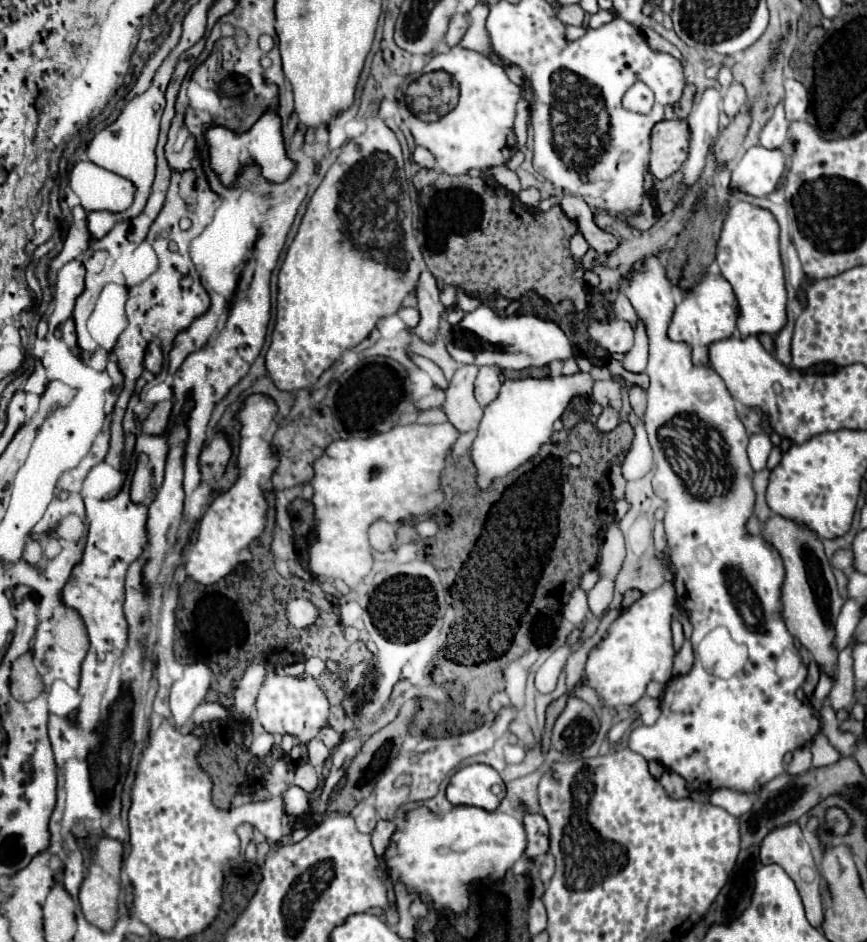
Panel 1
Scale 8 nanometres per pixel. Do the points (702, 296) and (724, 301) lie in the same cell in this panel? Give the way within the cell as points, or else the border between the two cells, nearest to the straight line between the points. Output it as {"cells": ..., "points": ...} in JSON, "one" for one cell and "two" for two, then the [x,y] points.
{"cells":"one","points":[[713,298]]}

